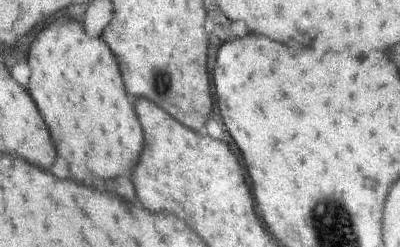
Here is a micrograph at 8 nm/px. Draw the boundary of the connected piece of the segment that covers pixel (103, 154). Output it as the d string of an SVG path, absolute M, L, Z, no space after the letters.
M58 20L34 42L30 64L34 70L32 96L48 118L60 156L72 166L72 180L88 186L98 186L98 180L103 180L108 185L112 176L138 162L144 150L140 121L122 88L118 64L102 38L86 36L74 20Z

